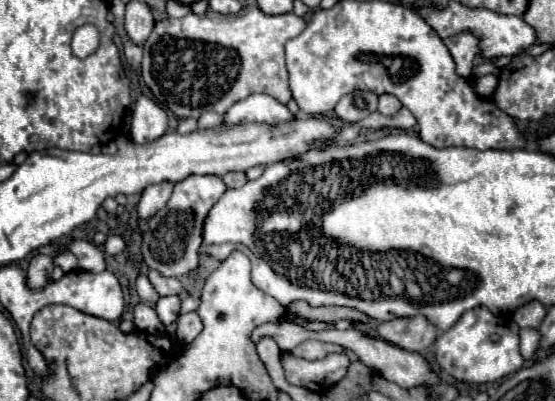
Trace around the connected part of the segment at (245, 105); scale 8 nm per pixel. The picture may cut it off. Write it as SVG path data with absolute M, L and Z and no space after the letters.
M253 93L251 97L237 101L227 113L225 113L225 123L281 123L289 121L293 115L285 105L275 101L271 95L263 93Z

